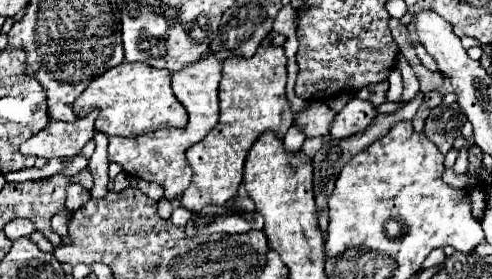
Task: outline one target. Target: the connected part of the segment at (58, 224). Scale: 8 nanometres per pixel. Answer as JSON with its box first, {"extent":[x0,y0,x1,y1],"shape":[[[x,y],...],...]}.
{"extent":[52,210,70,242],"shape":[[[62,210],[52,218],[52,228],[62,236],[62,242],[66,242],[68,238],[68,220],[70,220],[70,210]]]}

